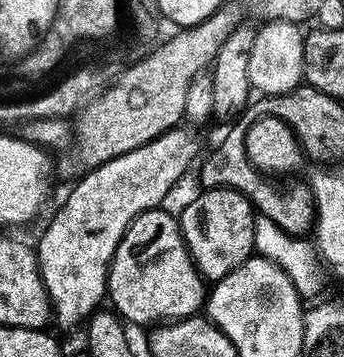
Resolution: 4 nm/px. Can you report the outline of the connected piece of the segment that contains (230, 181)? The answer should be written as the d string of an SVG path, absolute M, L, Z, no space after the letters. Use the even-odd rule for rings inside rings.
M246 109L241 112L240 118L235 122L234 128L227 133L222 139L222 144L219 145L218 151L214 151L206 160L203 158L202 163L202 183L203 188L209 189L212 187L231 187L236 189L240 194L248 197L249 201L255 207L255 210L270 220L274 221L280 229L286 233L304 237L312 230L315 221L315 216L311 213L309 200L291 199L284 191L280 191L276 186L272 185L258 169L255 169L253 164L246 158L245 151L245 135L246 130L251 123L256 119L255 113Z

